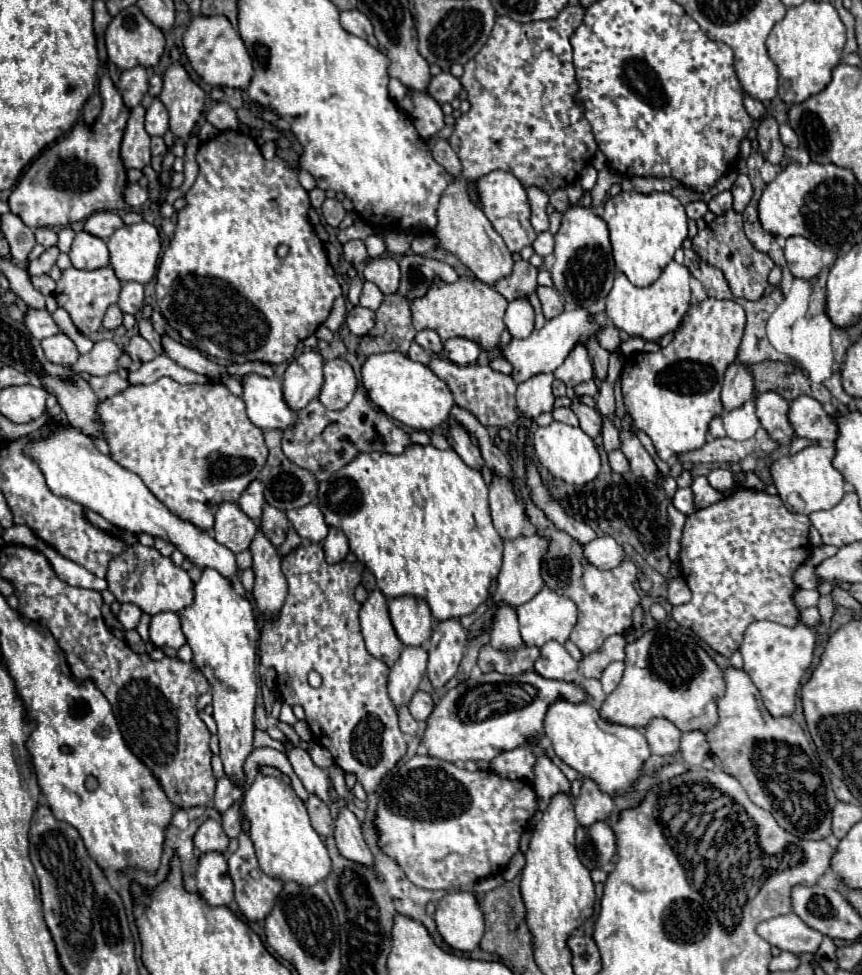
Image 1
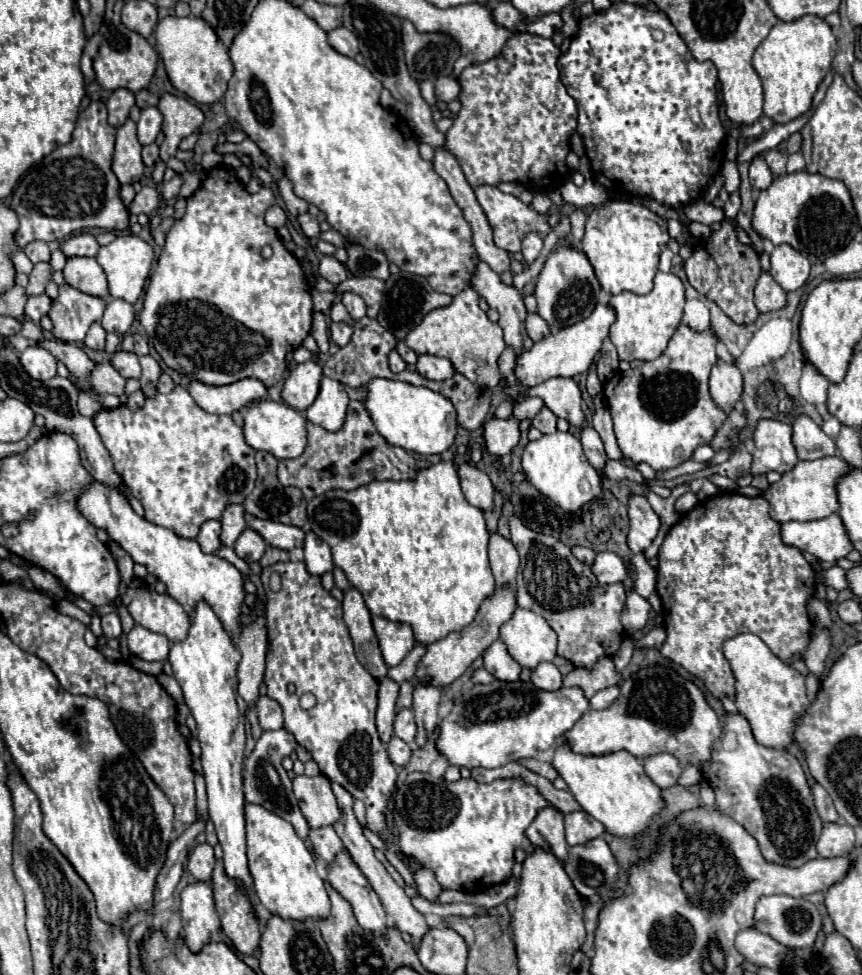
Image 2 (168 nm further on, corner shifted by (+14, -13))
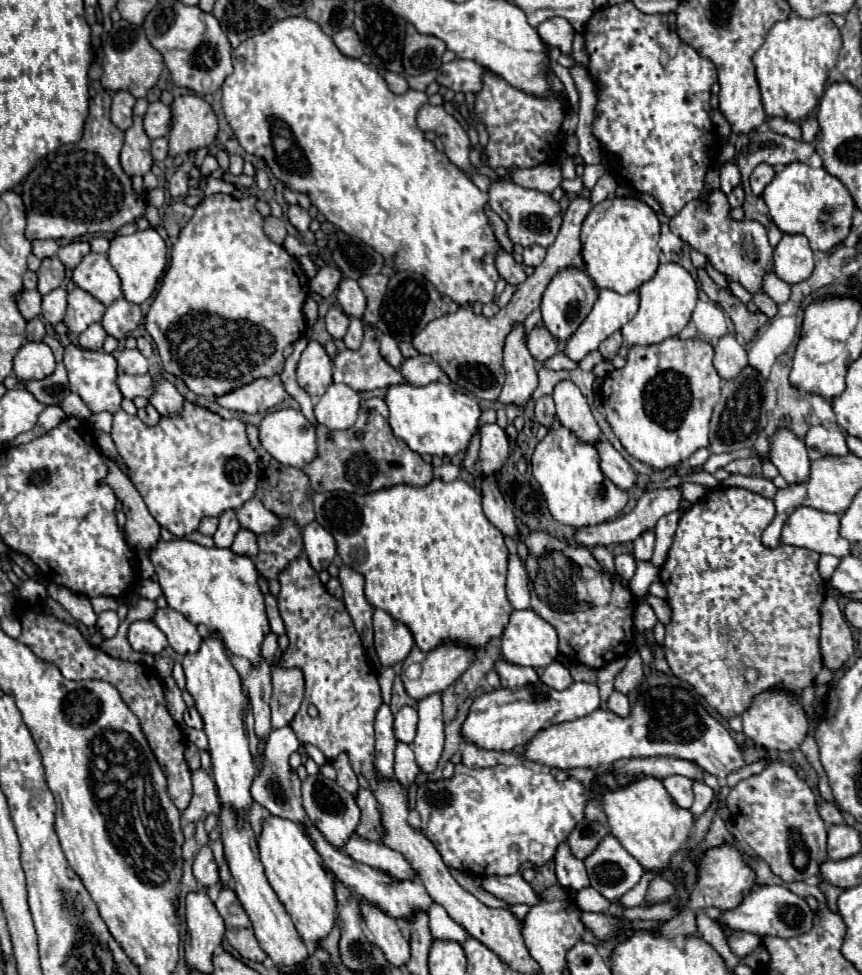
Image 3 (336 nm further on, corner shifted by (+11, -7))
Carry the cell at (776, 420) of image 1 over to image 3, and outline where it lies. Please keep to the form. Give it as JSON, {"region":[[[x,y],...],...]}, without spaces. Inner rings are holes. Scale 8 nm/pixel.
{"region":[[[777,428],[769,438],[769,460],[777,466],[779,474],[789,482],[803,482],[809,476],[811,460],[803,440],[789,428]]]}

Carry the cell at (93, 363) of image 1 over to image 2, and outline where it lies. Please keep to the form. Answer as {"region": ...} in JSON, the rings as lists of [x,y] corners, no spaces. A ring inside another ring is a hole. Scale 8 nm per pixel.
{"region":[[[98,364],[96,370],[90,376],[92,388],[102,396],[102,394],[116,394],[122,396],[124,394],[124,386],[126,386],[126,378],[122,378],[112,364]]]}

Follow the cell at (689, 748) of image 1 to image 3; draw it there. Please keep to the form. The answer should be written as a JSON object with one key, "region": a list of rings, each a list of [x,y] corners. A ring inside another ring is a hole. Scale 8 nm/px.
{"region":[[[693,782],[693,794],[695,794],[695,802],[691,806],[691,812],[695,816],[701,816],[709,808],[715,792],[705,782]]]}

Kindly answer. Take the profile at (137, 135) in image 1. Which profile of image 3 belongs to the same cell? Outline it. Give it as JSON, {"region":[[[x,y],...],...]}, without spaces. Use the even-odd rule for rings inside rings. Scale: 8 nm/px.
{"region":[[[133,116],[131,128],[125,130],[125,144],[121,150],[121,166],[129,176],[143,176],[151,170],[151,140],[143,130],[143,118]]]}

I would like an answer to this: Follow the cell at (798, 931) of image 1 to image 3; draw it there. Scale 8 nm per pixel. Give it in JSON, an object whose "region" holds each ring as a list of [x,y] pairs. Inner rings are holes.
{"region":[[[743,930],[733,932],[731,938],[729,938],[729,946],[731,946],[733,954],[739,956],[739,958],[751,954],[753,950],[757,950],[757,946],[761,946],[761,942],[763,942],[763,936],[759,936],[759,934],[747,934]]]}

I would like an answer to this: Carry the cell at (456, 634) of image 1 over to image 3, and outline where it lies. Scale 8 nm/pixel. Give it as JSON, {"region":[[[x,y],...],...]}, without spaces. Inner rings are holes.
{"region":[[[441,694],[421,698],[417,704],[417,712],[419,712],[419,726],[411,748],[415,752],[419,768],[423,772],[433,772],[443,752]]]}

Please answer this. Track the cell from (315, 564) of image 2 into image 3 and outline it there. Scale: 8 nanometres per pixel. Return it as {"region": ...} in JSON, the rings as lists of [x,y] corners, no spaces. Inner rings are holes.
{"region":[[[311,522],[303,528],[303,544],[309,562],[317,572],[325,570],[337,556],[335,538],[317,522]]]}

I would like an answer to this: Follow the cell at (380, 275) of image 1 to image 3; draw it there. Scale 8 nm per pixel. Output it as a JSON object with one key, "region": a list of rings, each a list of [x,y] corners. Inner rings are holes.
{"region":[[[373,274],[373,276],[363,276],[357,280],[361,290],[365,292],[367,296],[367,310],[365,310],[365,316],[363,320],[367,324],[375,324],[377,322],[377,316],[379,316],[379,306],[381,306],[381,300],[385,296],[385,290],[387,290],[387,282],[389,278],[383,276],[383,274]]]}

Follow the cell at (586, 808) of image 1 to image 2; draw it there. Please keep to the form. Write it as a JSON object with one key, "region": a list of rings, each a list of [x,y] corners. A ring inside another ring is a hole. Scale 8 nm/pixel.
{"region":[[[588,812],[566,814],[564,828],[566,828],[566,842],[570,846],[586,844],[588,840],[594,840],[604,832],[604,826],[596,818],[592,818]]]}

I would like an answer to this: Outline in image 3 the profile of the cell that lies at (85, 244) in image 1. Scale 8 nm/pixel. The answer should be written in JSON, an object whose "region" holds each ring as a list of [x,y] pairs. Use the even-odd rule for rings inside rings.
{"region":[[[87,254],[73,270],[73,282],[101,300],[105,306],[121,298],[121,280],[107,260],[107,254]]]}

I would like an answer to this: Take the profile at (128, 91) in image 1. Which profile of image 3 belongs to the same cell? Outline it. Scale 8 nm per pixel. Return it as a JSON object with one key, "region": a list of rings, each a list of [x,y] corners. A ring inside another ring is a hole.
{"region":[[[127,90],[115,92],[113,106],[111,106],[111,120],[117,128],[127,130],[131,126],[133,106],[135,106],[135,96],[131,92],[127,92]]]}

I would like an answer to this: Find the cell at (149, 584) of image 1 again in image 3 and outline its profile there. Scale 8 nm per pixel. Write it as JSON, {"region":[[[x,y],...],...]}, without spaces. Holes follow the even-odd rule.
{"region":[[[157,608],[153,616],[153,624],[159,626],[159,630],[167,636],[169,646],[177,654],[187,654],[187,652],[197,652],[201,644],[201,636],[183,614],[175,612],[173,608]]]}

